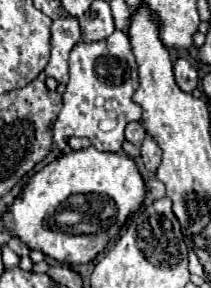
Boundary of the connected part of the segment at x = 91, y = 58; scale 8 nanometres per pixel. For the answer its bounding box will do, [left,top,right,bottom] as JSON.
[54,30,142,152]

